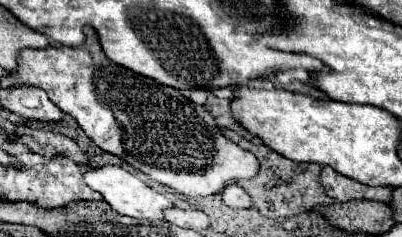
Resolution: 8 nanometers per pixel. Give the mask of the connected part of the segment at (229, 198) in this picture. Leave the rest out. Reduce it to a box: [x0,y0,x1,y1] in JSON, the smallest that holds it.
[223,183,251,209]

